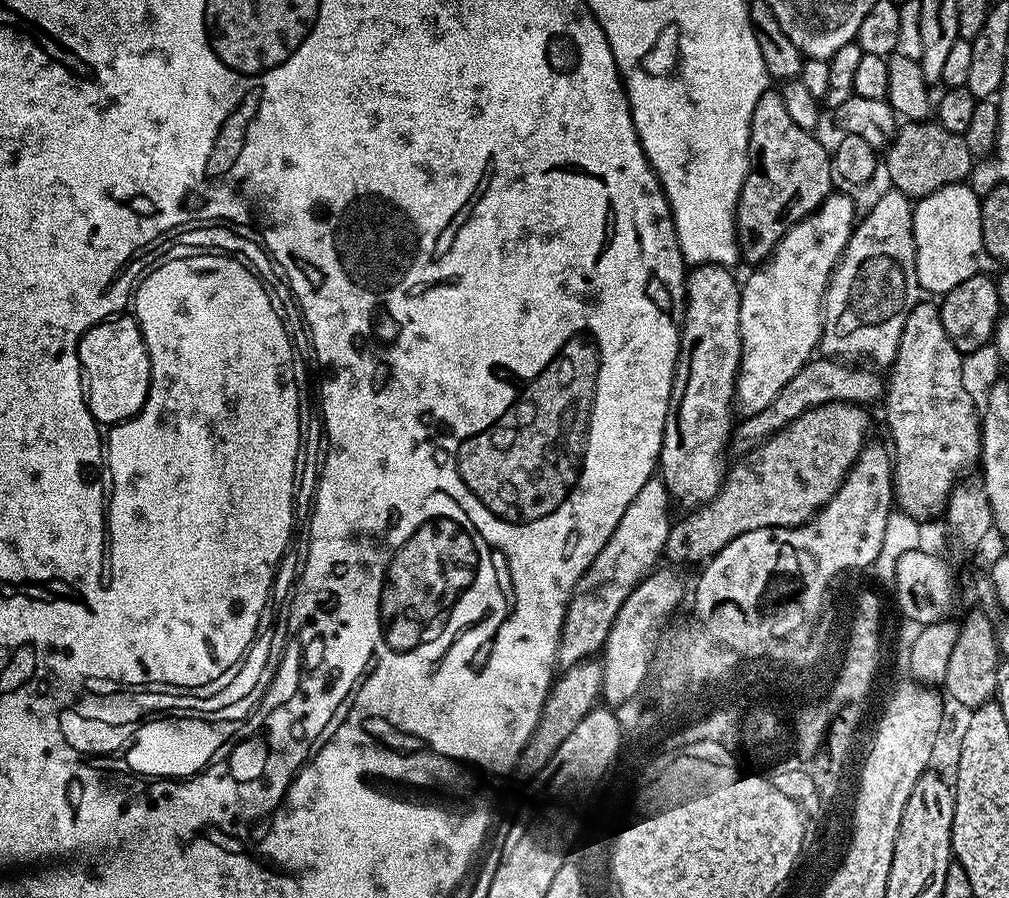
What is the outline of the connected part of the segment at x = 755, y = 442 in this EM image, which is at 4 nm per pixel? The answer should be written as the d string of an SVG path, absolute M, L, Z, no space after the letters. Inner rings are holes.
M813 358L778 390L778 398L774 402L758 410L758 414L743 417L733 427L732 438L728 441L727 451L733 452L733 457L739 458L753 452L762 442L766 442L778 430L785 428L794 418L806 414L806 410L822 406L826 402L846 402L861 406L872 406L872 403L883 401L886 380L879 376L877 369L872 366L861 366L856 362L845 362L839 358Z

